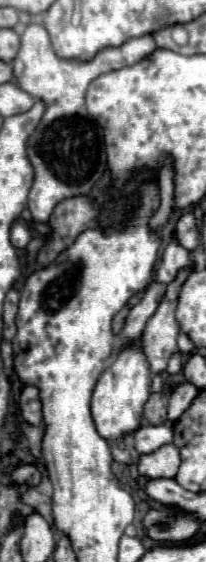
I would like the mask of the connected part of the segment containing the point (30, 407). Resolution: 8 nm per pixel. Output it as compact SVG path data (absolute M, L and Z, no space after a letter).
M25 386L19 398L19 408L21 408L21 416L25 422L29 422L31 426L41 426L41 400L39 400L39 390L35 386Z

